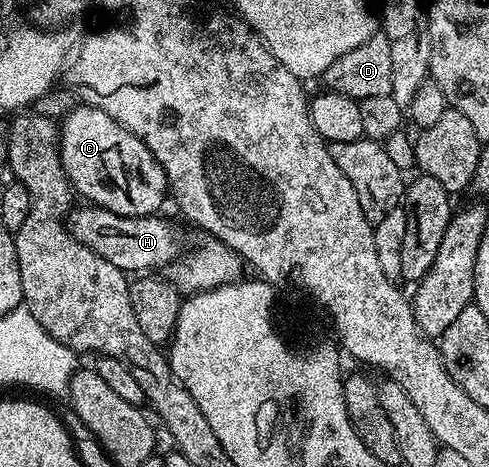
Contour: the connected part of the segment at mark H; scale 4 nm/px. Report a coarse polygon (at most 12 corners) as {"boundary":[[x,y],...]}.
{"boundary":[[92,203],[67,218],[79,243],[127,275],[178,256],[161,215],[128,217]]}

